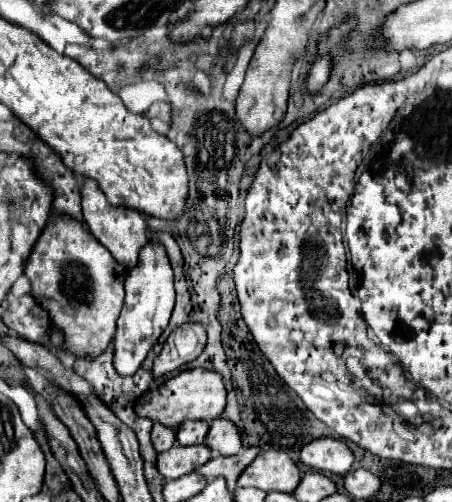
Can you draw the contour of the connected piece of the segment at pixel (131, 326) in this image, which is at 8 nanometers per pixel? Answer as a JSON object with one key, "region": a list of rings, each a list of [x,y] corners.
{"region":[[[148,242],[140,248],[138,264],[130,268],[126,280],[126,302],[118,318],[118,330],[114,338],[114,368],[120,376],[132,376],[140,364],[150,354],[152,346],[158,342],[168,326],[174,308],[174,274],[160,242]]]}

